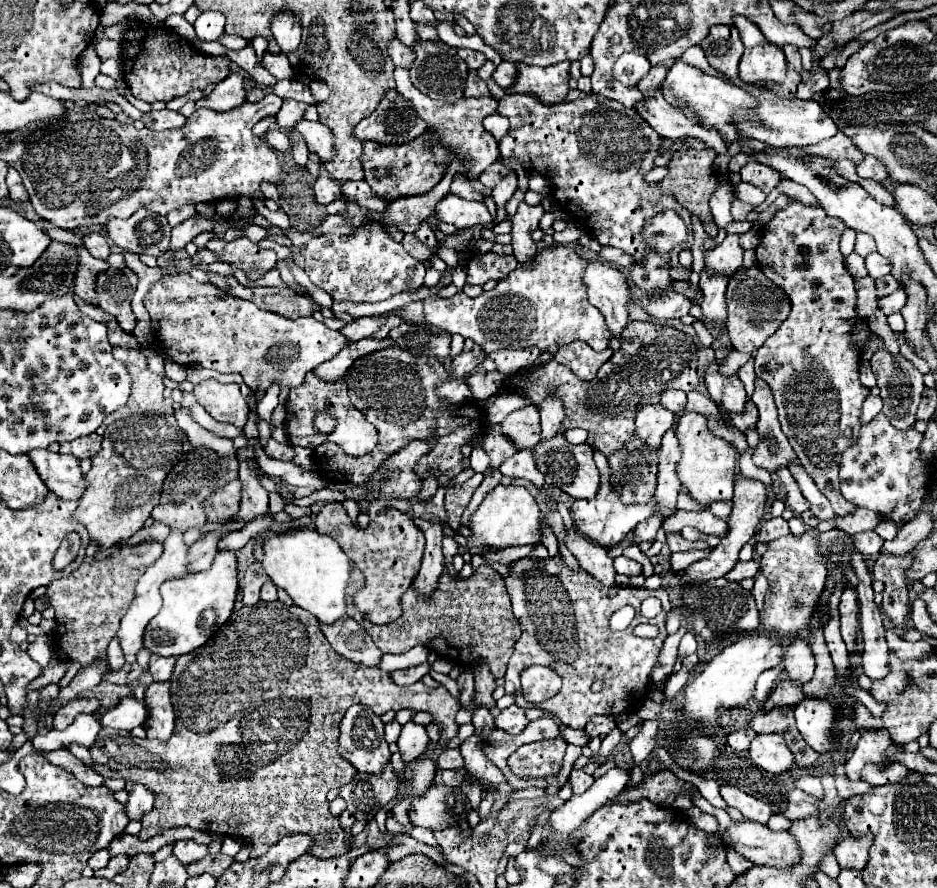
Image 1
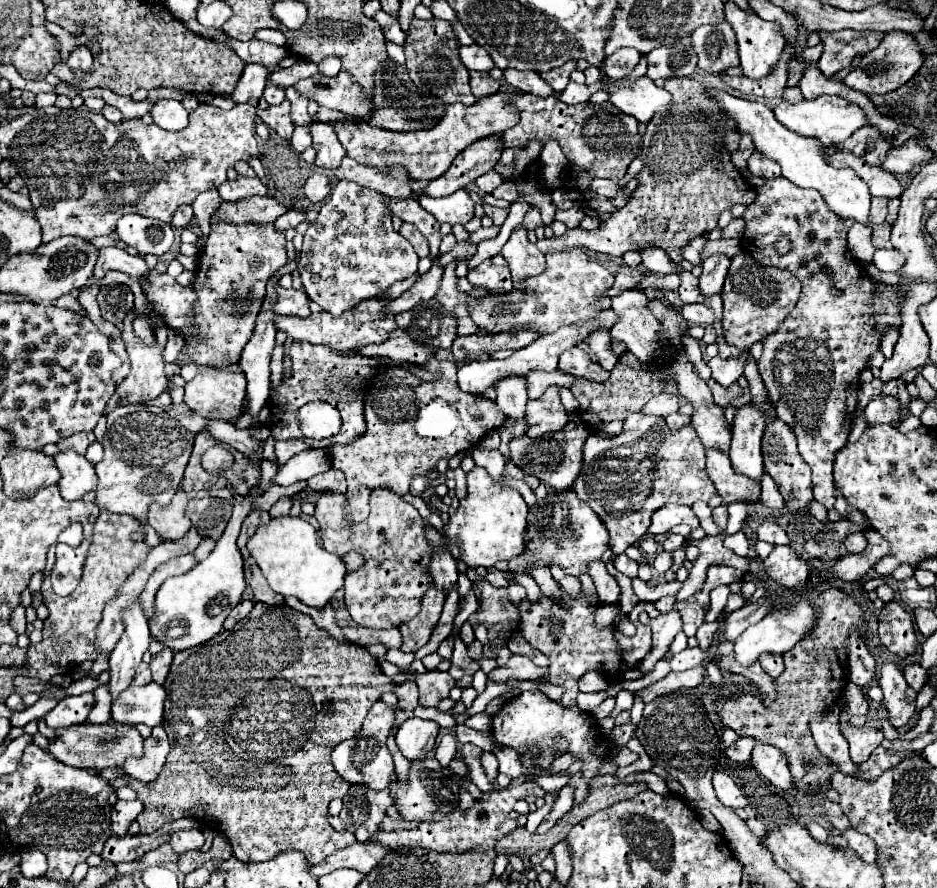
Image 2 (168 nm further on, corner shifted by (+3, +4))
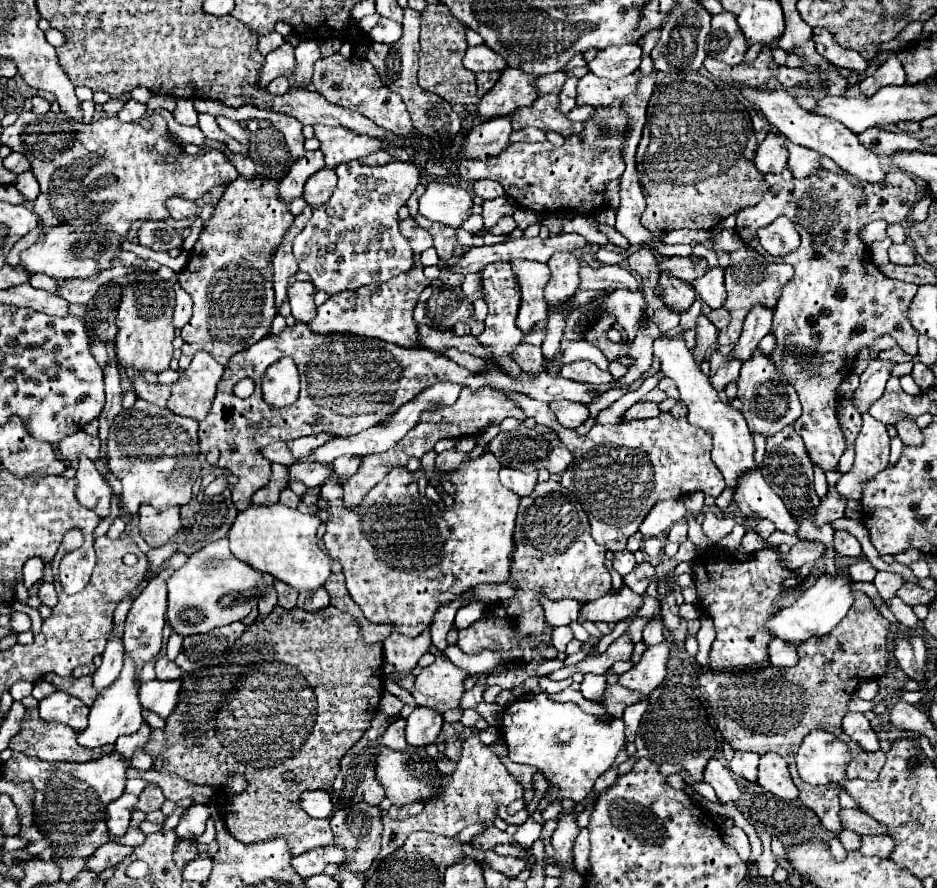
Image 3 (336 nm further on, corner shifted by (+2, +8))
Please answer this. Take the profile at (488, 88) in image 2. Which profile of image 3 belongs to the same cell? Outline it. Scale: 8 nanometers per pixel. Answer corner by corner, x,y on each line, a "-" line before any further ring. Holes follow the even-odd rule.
499,71
493,73
477,73
477,89
479,89
479,97
483,97
499,79

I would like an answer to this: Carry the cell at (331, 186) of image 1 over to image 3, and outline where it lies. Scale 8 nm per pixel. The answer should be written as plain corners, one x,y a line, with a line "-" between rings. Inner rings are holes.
323,167
321,171
313,173
313,177
305,183
305,193
303,199
309,203
309,207
319,207
325,201
329,201
329,197
333,195
337,187
337,175
335,169
327,169

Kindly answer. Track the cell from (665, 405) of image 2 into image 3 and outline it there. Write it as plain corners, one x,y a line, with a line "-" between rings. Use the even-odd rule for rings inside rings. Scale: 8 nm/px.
639,401
631,409
625,411
625,419
627,421
631,421
631,419
649,419
649,417
657,417
659,413
661,413
659,403
655,403
655,401

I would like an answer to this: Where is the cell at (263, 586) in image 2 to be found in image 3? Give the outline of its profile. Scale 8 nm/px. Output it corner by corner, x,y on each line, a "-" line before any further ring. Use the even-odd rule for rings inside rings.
275,581
275,589
277,589
277,603
285,609
293,609
297,601
297,591
293,591
289,585
281,581

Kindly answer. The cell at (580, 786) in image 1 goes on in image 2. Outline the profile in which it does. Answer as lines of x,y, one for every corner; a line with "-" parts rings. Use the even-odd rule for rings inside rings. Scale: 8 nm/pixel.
564,787
564,789
560,789
560,793
558,793
558,797
556,797
556,801
554,801
554,805
552,805
552,811
544,817
544,821
538,825
538,833
544,833
544,831
550,831
554,825
556,825
556,821
564,815
564,813
568,813
570,811
570,807
574,805
572,803
572,793
574,793
574,789
572,787

